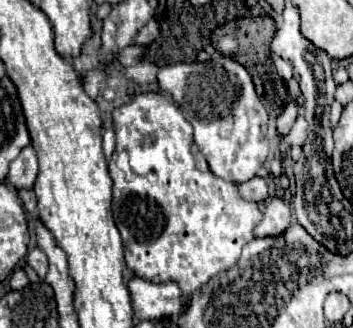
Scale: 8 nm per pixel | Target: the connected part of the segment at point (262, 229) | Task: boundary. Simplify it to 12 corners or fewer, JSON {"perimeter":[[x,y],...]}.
{"perimeter":[[272,199],[256,237],[276,237],[290,227],[292,211],[282,199]]}

